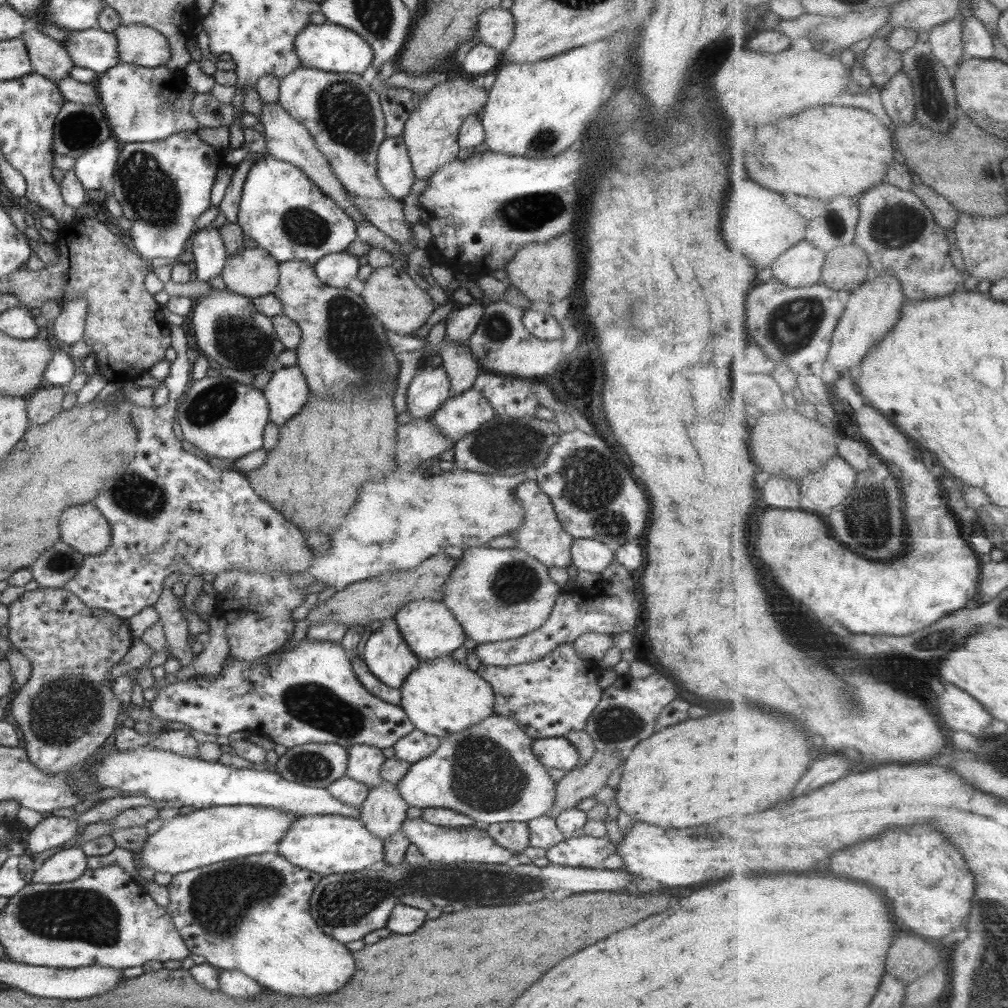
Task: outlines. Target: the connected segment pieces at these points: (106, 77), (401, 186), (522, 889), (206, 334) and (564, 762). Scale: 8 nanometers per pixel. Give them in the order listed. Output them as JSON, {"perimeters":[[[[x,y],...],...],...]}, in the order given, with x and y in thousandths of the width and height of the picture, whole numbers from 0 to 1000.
{"perimeters":[[[[117,63],[97,74],[94,87],[110,136],[120,145],[133,141],[154,141],[171,133],[196,129],[197,122],[189,111],[189,99],[194,90],[185,82],[182,69]]],[[[398,135],[385,136],[375,146],[373,157],[375,179],[381,188],[392,197],[401,197],[407,192],[411,176],[406,150]]],[[[399,854],[395,858],[384,858],[379,863],[356,863],[353,865],[341,865],[337,869],[332,867],[320,868],[315,874],[310,889],[308,889],[308,905],[314,918],[331,933],[345,937],[351,933],[359,933],[363,927],[381,921],[385,909],[389,907],[391,899],[397,897],[397,887],[413,887],[413,889],[425,889],[429,887],[429,895],[433,899],[450,899],[454,897],[454,903],[460,899],[498,899],[498,897],[512,897],[512,895],[530,895],[536,891],[544,891],[544,885],[550,883],[567,883],[567,887],[573,885],[613,885],[619,883],[619,879],[625,875],[625,867],[621,865],[609,865],[603,862],[567,861],[544,857],[534,860],[529,857],[515,857],[506,860],[502,858],[483,858],[478,856],[425,856],[422,859],[413,859]]],[[[210,286],[208,292],[194,296],[190,310],[190,323],[194,339],[210,357],[220,364],[234,365],[244,371],[258,371],[258,369],[273,369],[282,364],[276,359],[276,353],[284,347],[284,343],[274,335],[270,314],[258,312],[250,302],[250,296],[224,288]]],[[[562,731],[531,733],[528,738],[530,749],[544,764],[555,762],[559,765],[567,764],[575,756],[573,743]]]]}

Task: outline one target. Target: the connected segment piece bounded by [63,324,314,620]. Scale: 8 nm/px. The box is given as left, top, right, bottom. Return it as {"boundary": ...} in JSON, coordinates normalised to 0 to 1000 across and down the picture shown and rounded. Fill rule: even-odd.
{"boundary":[[[170,321],[168,326],[169,343],[173,345],[176,351],[175,356],[170,359],[169,371],[167,371],[167,374],[163,377],[163,381],[165,381],[165,385],[167,385],[169,389],[169,398],[164,402],[155,405],[137,403],[134,400],[126,399],[123,396],[117,398],[115,407],[117,407],[119,411],[125,411],[126,414],[129,415],[131,423],[133,423],[135,429],[137,429],[137,438],[135,438],[135,441],[133,441],[133,444],[135,444],[133,455],[127,460],[114,463],[109,462],[108,465],[103,468],[101,485],[99,485],[97,490],[93,493],[92,499],[95,501],[95,504],[97,504],[105,513],[105,516],[109,518],[111,524],[111,538],[109,539],[109,543],[98,551],[85,551],[81,562],[77,564],[77,568],[71,574],[67,575],[63,582],[66,587],[77,591],[85,602],[105,605],[123,615],[127,615],[131,611],[135,611],[141,607],[144,603],[155,599],[162,589],[163,575],[170,569],[184,569],[188,573],[195,570],[200,571],[202,568],[216,570],[226,564],[242,564],[243,566],[278,566],[278,564],[280,564],[280,566],[286,566],[287,569],[289,569],[290,566],[292,566],[293,569],[298,569],[302,564],[306,564],[306,561],[308,561],[308,557],[310,557],[310,553],[312,553],[312,548],[307,544],[305,535],[301,531],[302,528],[292,521],[290,517],[284,515],[278,507],[272,505],[267,498],[256,493],[252,484],[248,482],[248,477],[246,477],[242,468],[239,468],[238,466],[232,467],[230,465],[219,466],[211,464],[206,456],[187,449],[181,444],[180,438],[173,432],[171,421],[173,421],[173,412],[176,409],[175,397],[187,387],[187,381],[188,381],[189,378],[188,367],[190,367],[190,359],[188,359],[186,353],[186,336],[183,330],[183,324]]]}

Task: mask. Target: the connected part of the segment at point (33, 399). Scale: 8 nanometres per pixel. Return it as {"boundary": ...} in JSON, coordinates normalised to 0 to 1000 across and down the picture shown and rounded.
{"boundary":[[[66,382],[44,383],[34,391],[26,394],[26,409],[32,422],[42,422],[50,419],[54,413],[63,407],[62,397],[66,389]]]}

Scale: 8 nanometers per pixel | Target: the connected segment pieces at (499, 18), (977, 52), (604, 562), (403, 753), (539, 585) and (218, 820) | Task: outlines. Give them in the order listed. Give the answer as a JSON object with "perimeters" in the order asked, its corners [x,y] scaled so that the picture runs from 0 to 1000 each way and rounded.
{"perimeters":[[[[488,8],[480,10],[474,15],[472,36],[478,44],[491,48],[495,53],[501,52],[510,37],[510,25],[512,22],[508,12],[503,9]]],[[[968,16],[958,21],[957,49],[959,56],[968,58],[986,59],[988,54],[988,40],[986,33],[978,23]]],[[[586,534],[569,535],[565,550],[566,559],[572,565],[584,568],[596,569],[611,555],[609,547],[602,540]]],[[[410,723],[407,728],[400,730],[391,738],[391,748],[396,753],[411,758],[420,752],[427,750],[437,739],[438,733]]],[[[484,541],[464,543],[450,562],[439,582],[439,599],[458,620],[463,634],[475,639],[516,633],[536,623],[549,606],[551,595],[558,588],[544,570],[544,562],[516,544],[493,545]]],[[[248,799],[212,800],[192,804],[164,814],[155,827],[147,829],[145,837],[140,841],[139,851],[133,851],[133,856],[135,853],[140,859],[145,858],[153,865],[175,868],[215,855],[252,847],[273,846],[276,835],[297,811],[276,803]]]]}

